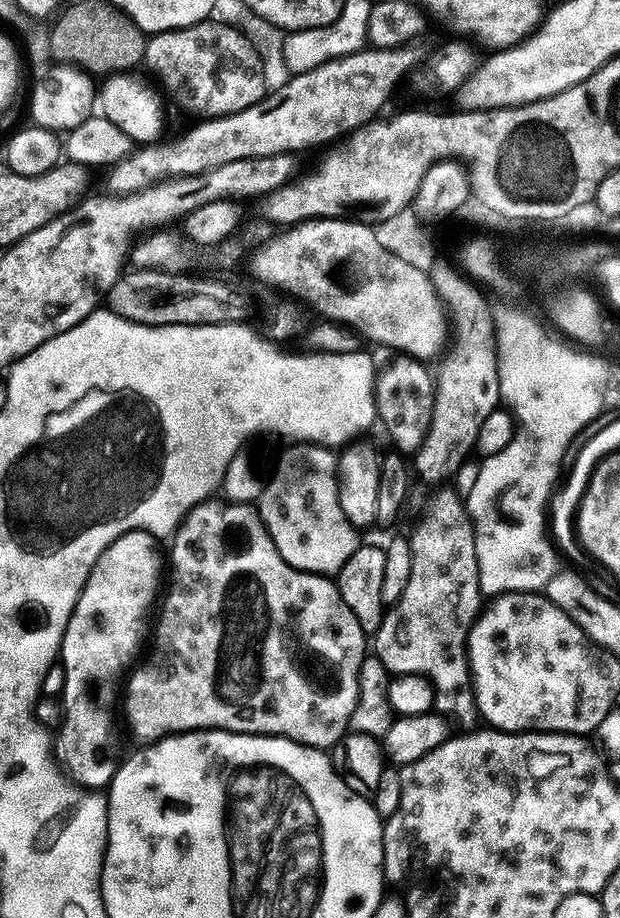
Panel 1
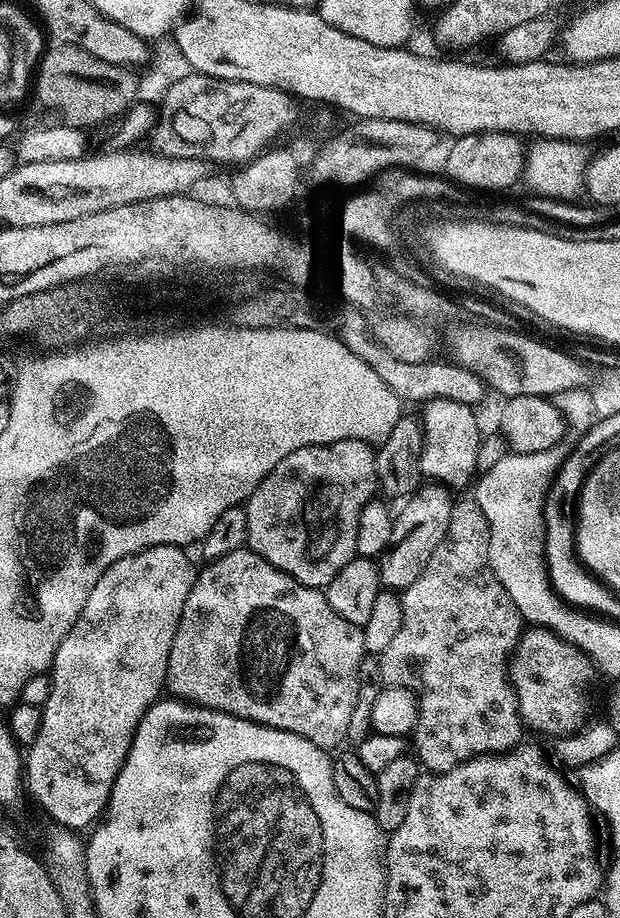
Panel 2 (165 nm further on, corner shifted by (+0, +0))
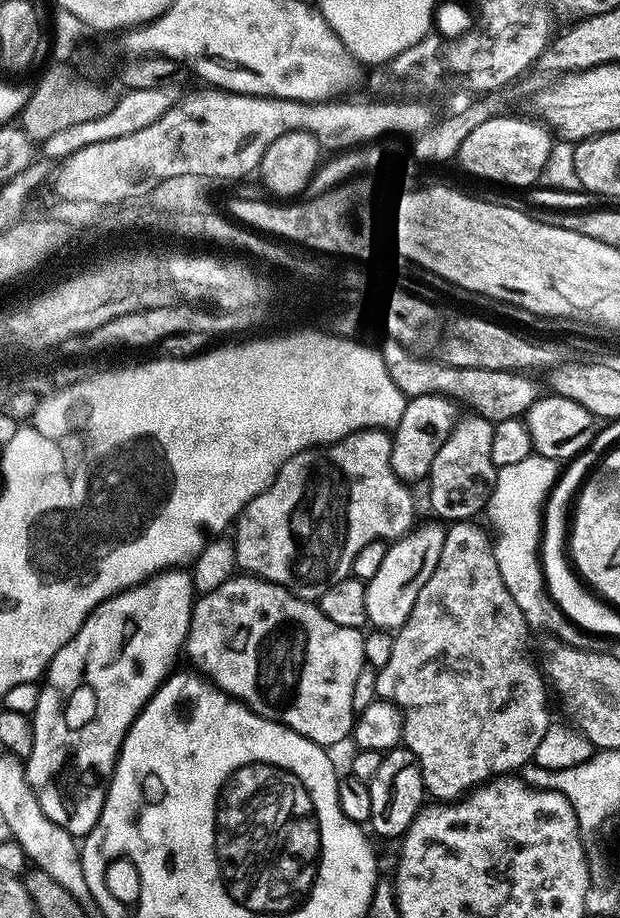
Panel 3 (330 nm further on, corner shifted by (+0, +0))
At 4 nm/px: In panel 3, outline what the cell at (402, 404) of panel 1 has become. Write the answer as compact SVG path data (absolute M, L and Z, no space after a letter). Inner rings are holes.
M469 414L457 421L457 424L446 438L442 450L434 454L432 468L426 477L428 500L444 522L472 520L483 513L492 497L496 485L496 466L491 461L491 443L494 440L493 421L484 416Z

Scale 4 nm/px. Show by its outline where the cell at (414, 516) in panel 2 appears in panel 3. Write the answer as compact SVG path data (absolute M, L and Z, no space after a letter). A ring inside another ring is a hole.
M435 523L417 527L385 547L378 574L366 581L366 614L368 624L373 629L398 630L406 618L410 618L410 610L414 610L414 602L418 599L418 590L426 586L426 578L434 574L434 566L438 566L438 554L442 554L446 528L443 523Z

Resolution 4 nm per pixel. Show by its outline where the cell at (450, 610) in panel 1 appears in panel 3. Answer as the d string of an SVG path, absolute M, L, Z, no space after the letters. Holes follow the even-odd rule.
M458 520L447 525L442 542L442 554L438 554L438 566L434 566L434 574L426 578L426 586L418 590L418 599L414 602L414 610L410 610L410 618L392 636L392 649L386 666L376 673L376 694L379 699L389 700L404 714L403 747L410 749L414 758L420 763L425 793L436 802L455 802L467 796L473 789L496 779L523 769L533 759L535 750L546 734L550 723L548 717L548 696L546 680L541 669L528 657L528 635L530 629L522 610L518 610L518 602L514 602L510 590L506 590L506 582L502 582L502 574L498 574L498 562L493 543L487 534L472 520Z

